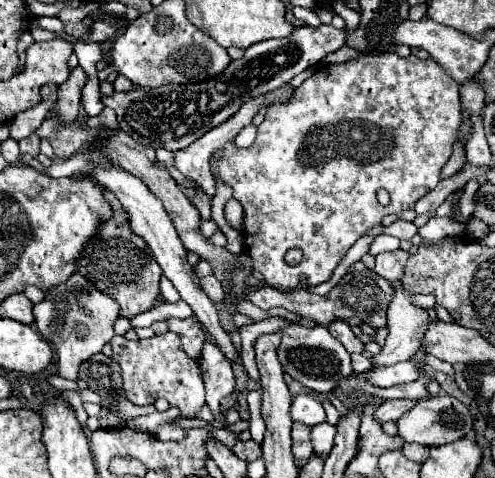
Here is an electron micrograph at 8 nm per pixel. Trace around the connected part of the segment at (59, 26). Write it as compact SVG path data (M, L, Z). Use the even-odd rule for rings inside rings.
M40 17L40 19L36 19L36 23L38 23L40 27L44 27L44 29L48 29L48 31L60 35L60 37L70 37L70 35L66 33L66 29L64 29L64 23L62 23L60 19L56 19L56 17Z

